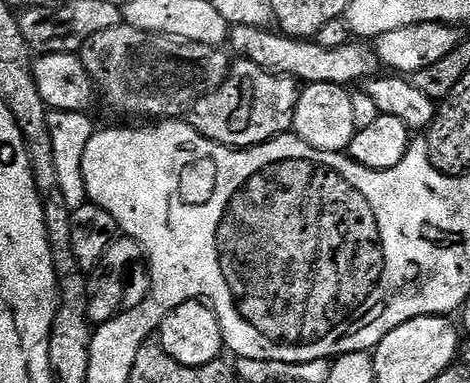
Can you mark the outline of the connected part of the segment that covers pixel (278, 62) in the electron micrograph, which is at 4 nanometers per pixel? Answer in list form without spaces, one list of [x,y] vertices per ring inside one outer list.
[[[234,25],[229,31],[230,50],[235,50],[239,59],[265,69],[271,75],[283,75],[303,85],[332,83],[338,87],[350,88],[351,83],[358,79],[366,81],[380,74],[381,64],[370,42],[351,41],[355,43],[343,43],[340,47],[329,48],[328,51],[315,42],[319,41],[292,39],[290,35],[284,35],[278,30],[253,25]]]

